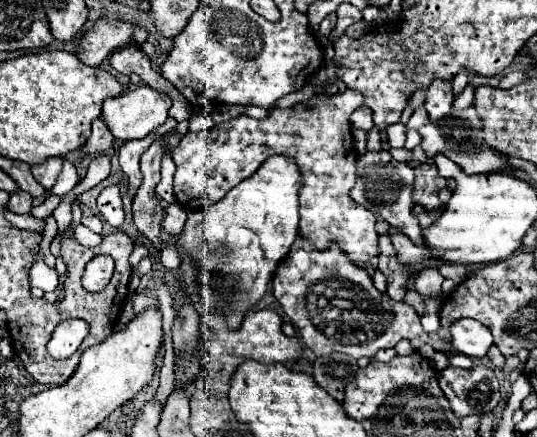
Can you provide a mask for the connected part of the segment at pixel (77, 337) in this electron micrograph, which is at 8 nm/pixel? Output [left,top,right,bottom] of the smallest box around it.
[47,319,89,358]

